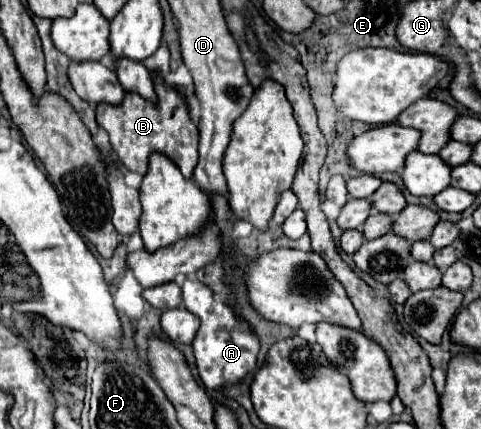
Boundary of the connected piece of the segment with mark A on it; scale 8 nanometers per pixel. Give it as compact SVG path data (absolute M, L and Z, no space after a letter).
M185 281L183 283L183 301L185 307L201 319L201 327L193 339L193 351L197 359L197 371L207 389L223 387L225 383L239 383L247 373L255 371L255 361L259 353L259 337L253 333L251 325L237 317L233 309L213 299L213 291L201 281Z

